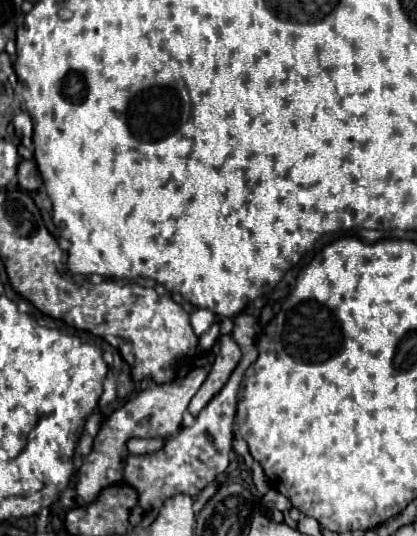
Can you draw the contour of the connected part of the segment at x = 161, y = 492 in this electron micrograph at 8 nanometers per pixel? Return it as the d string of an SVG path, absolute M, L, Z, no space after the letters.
M248 314L236 316L232 338L236 340L236 344L242 350L242 360L236 366L236 370L232 372L226 386L220 390L220 394L214 396L212 402L198 414L194 426L180 428L176 438L166 442L166 446L160 452L144 454L144 456L134 456L134 454L128 456L124 478L138 492L138 496L140 496L138 504L142 504L144 512L160 508L160 504L164 504L164 500L168 500L170 496L174 496L178 492L188 494L188 496L196 496L218 474L222 474L228 468L228 462L230 462L228 454L232 450L232 436L234 436L232 422L234 422L234 414L236 414L238 388L240 388L240 382L242 382L246 368L258 358L256 336L258 336L256 320Z

